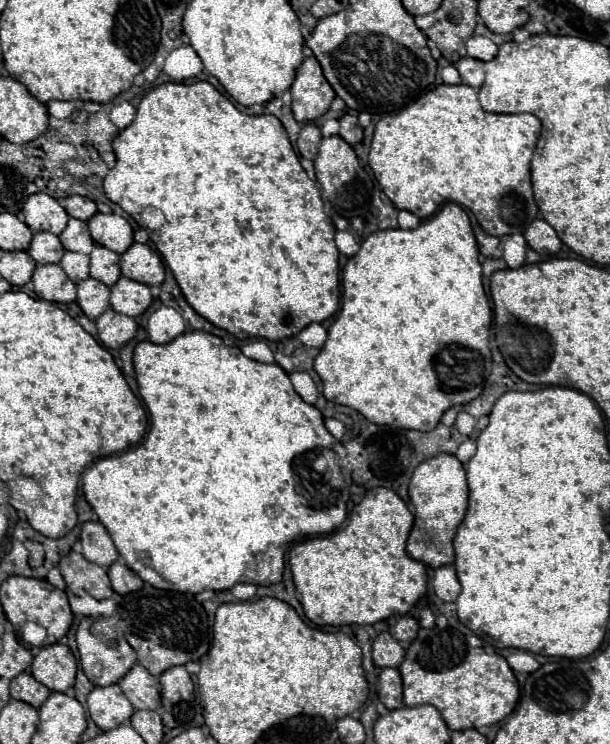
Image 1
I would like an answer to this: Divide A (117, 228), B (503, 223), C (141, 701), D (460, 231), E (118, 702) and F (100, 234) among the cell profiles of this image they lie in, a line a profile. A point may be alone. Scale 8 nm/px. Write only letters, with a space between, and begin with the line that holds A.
A F
B
C
D
E

